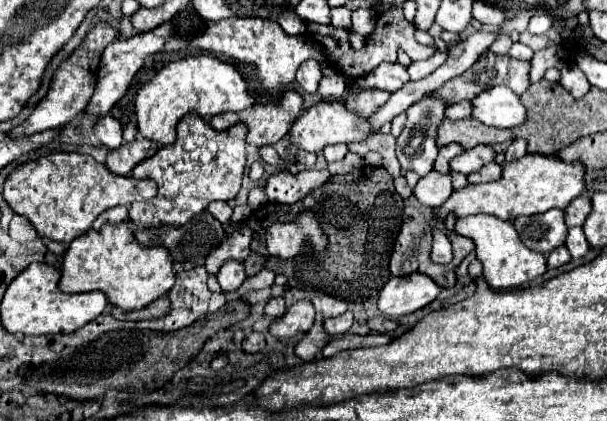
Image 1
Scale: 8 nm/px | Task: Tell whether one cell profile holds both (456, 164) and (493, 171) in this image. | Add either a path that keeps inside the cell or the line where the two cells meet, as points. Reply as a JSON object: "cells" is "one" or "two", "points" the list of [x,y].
{"cells":"two","points":[[467,175],[473,174],[474,172],[481,170],[486,164],[495,161]]}

